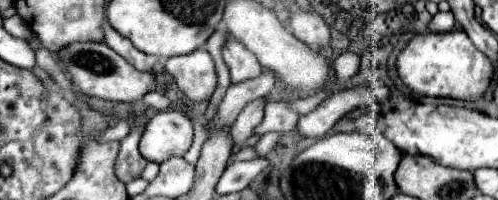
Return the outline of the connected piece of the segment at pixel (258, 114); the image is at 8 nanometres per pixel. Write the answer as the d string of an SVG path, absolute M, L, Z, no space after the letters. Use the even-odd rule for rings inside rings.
M264 96L262 100L254 100L252 104L248 104L248 106L240 112L240 116L236 118L236 122L232 124L234 144L246 140L246 138L252 134L252 130L258 126L258 122L260 122L262 116L264 116L264 106L266 106L266 102L268 102L268 96Z

